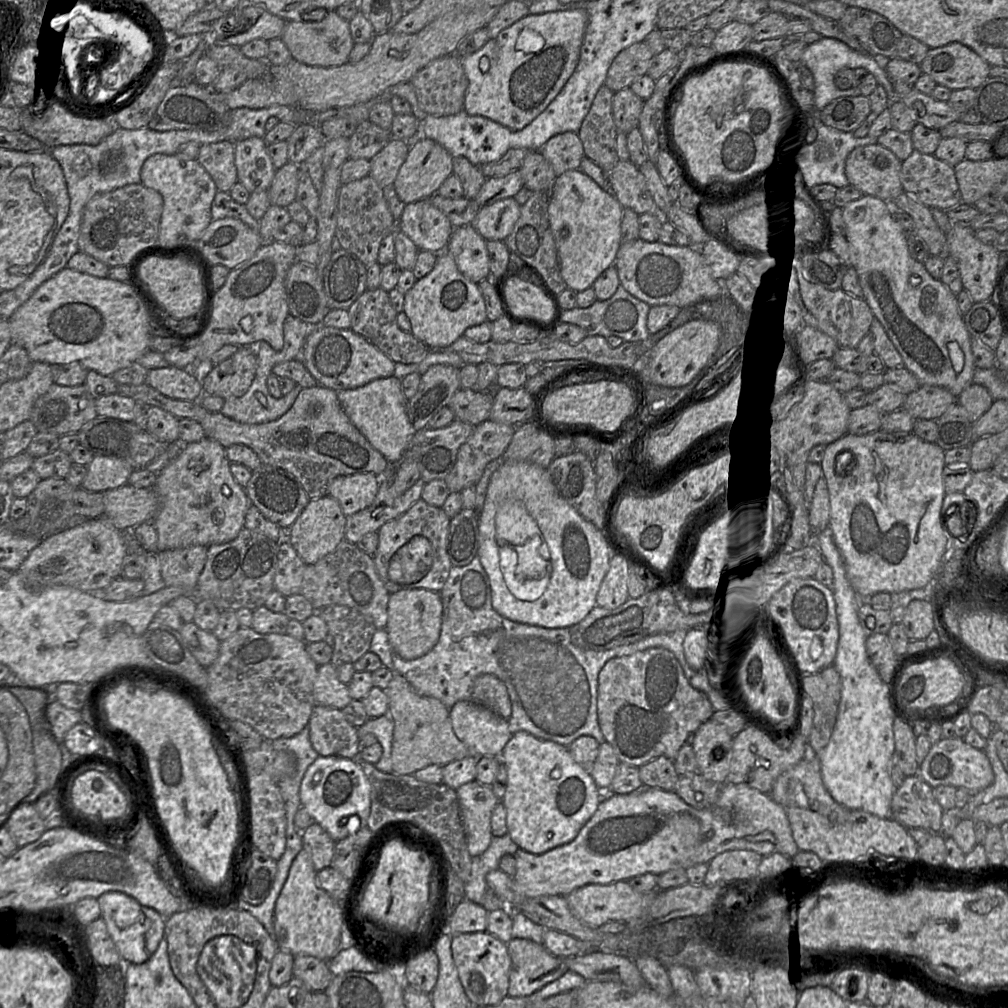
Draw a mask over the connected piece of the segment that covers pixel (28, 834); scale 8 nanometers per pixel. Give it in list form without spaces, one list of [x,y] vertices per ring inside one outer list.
[[[26,805],[12,815],[7,829],[18,847],[24,847],[43,835],[46,831],[46,820],[40,816],[36,805]]]

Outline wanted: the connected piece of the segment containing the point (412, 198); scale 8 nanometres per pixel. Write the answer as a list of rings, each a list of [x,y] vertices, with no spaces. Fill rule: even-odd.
[[[419,135],[411,142],[408,156],[400,167],[393,186],[399,199],[407,205],[437,194],[441,184],[452,174],[452,155],[439,143]]]

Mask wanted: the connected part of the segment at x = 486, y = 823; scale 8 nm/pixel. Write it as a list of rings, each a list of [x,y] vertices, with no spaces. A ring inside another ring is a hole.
[[[476,780],[461,785],[455,791],[467,849],[470,856],[475,857],[482,854],[490,845],[493,837],[491,815],[500,800],[490,786]]]

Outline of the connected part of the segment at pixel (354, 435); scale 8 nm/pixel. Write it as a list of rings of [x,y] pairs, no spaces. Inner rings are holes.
[[[319,384],[303,388],[291,408],[280,418],[271,422],[244,424],[228,418],[220,412],[208,412],[197,422],[202,425],[206,437],[216,440],[224,448],[233,444],[244,444],[258,455],[262,464],[281,468],[293,475],[310,500],[326,496],[330,482],[337,476],[358,473],[373,473],[379,476],[389,466],[385,457],[369,443],[350,421],[337,398],[337,392]]]

